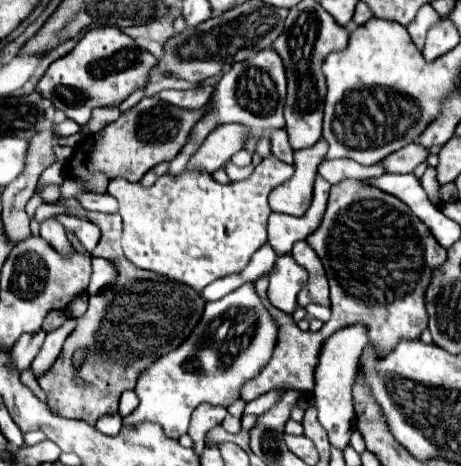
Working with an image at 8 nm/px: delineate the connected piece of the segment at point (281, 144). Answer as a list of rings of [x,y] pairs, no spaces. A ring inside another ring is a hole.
[[[273,130],[271,132],[271,148],[273,148],[275,158],[279,158],[287,164],[293,164],[293,150],[291,150],[291,144],[289,144],[285,130]]]

